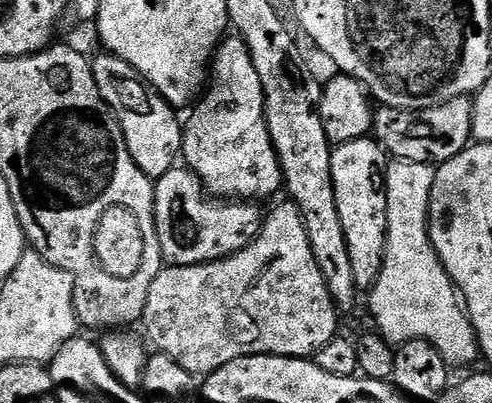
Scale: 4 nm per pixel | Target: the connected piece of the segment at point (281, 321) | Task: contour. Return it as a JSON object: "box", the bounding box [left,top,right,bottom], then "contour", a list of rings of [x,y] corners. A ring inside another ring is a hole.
{"box":[142,199,342,375],"contour":[[[284,199],[281,205],[273,207],[269,217],[267,214],[263,218],[260,234],[237,253],[231,253],[229,257],[222,257],[217,261],[207,261],[201,265],[169,264],[167,267],[161,268],[159,275],[154,279],[154,283],[150,283],[150,295],[146,295],[142,326],[144,325],[145,330],[143,329],[143,332],[146,334],[147,340],[153,346],[156,344],[155,348],[159,352],[170,355],[170,359],[174,359],[182,367],[186,367],[186,371],[190,371],[194,375],[207,375],[234,359],[253,357],[259,353],[269,353],[275,357],[311,358],[317,351],[326,348],[327,345],[331,345],[337,340],[336,328],[339,327],[340,320],[342,317],[337,310],[336,300],[330,295],[330,287],[326,287],[326,279],[322,275],[318,259],[314,257],[314,251],[310,247],[310,235],[306,231],[306,223],[302,219],[295,201]]]}

